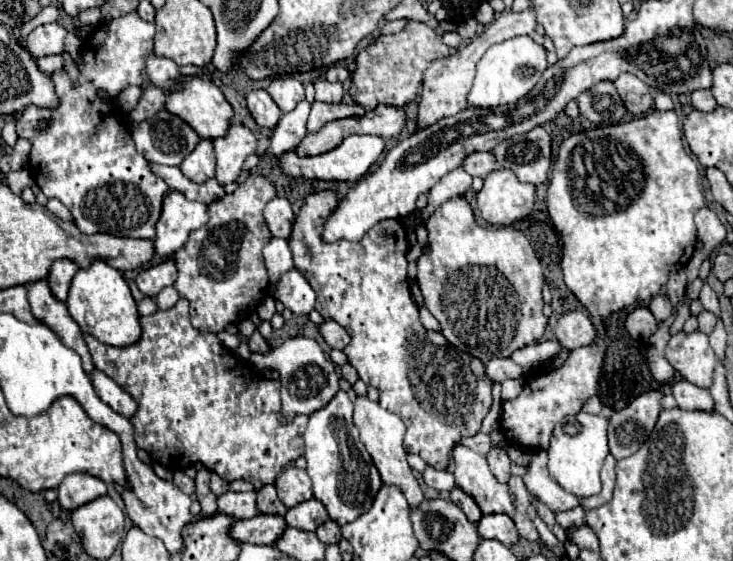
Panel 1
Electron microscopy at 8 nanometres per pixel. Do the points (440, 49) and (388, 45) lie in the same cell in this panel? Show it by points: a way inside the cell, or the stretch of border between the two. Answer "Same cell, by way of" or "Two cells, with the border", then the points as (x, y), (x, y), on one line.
Same cell, by way of (413, 41)

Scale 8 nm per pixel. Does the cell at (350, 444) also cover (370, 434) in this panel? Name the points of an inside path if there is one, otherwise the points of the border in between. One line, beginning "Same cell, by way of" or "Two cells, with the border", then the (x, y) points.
Two cells, with the border (352, 402), (354, 406), (353, 422), (359, 429), (361, 442), (367, 448), (367, 452), (371, 455), (381, 475), (383, 485)

